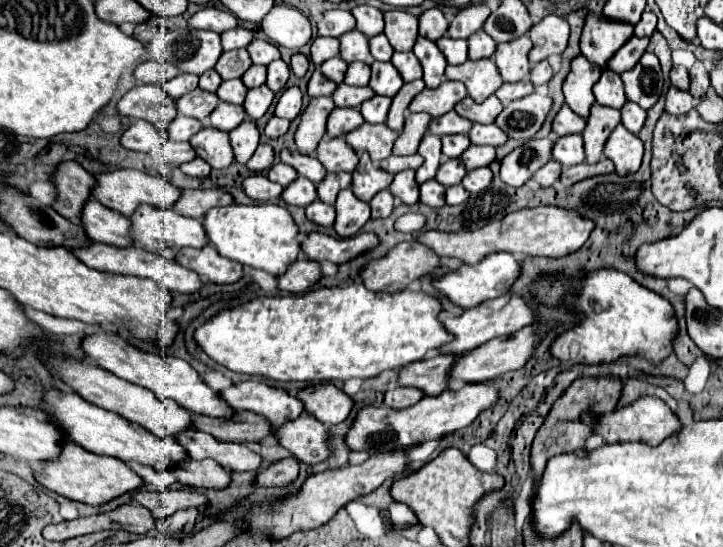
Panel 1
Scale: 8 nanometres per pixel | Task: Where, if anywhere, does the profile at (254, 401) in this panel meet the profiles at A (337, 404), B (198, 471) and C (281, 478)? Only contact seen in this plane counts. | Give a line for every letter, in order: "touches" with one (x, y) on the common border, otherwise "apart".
A: touches (301, 401)
B: apart
C: apart

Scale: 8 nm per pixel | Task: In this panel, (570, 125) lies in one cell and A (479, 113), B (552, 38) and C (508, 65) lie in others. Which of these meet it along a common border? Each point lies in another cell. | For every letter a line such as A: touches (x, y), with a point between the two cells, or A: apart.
A: apart
B: apart
C: apart

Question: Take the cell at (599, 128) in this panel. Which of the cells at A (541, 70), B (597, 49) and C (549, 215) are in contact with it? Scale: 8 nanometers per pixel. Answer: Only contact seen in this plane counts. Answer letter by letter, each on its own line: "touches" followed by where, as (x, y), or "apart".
A: apart
B: apart
C: apart

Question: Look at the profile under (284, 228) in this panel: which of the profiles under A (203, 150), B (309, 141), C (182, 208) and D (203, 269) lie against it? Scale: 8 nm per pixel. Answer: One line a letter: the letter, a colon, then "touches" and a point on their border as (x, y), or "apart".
A: apart
B: apart
C: touches (216, 206)
D: touches (223, 255)

